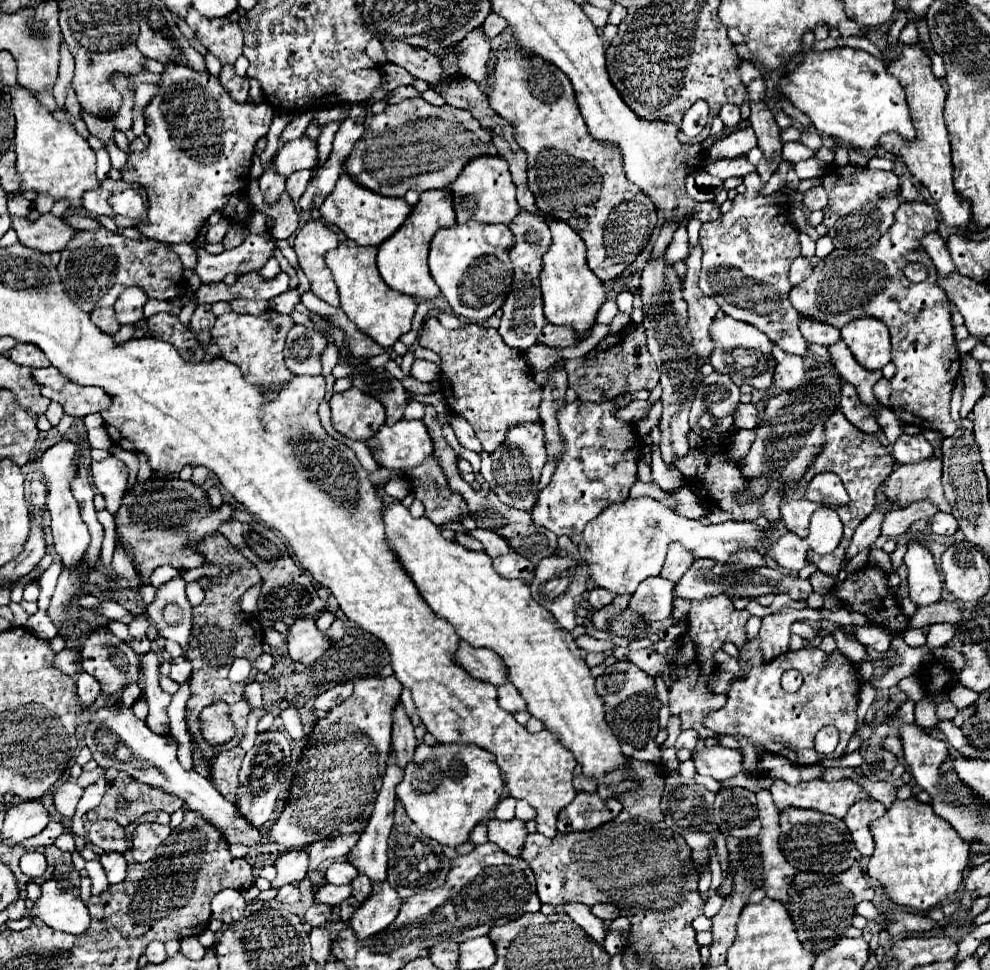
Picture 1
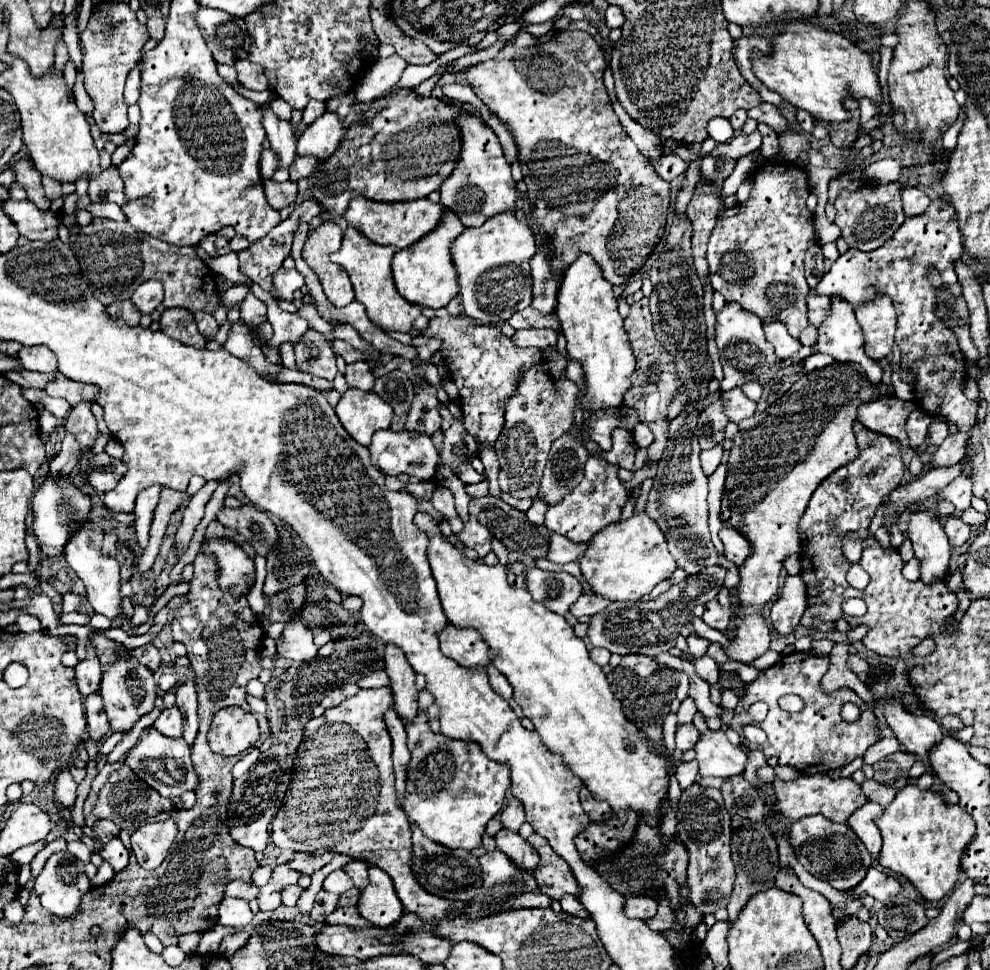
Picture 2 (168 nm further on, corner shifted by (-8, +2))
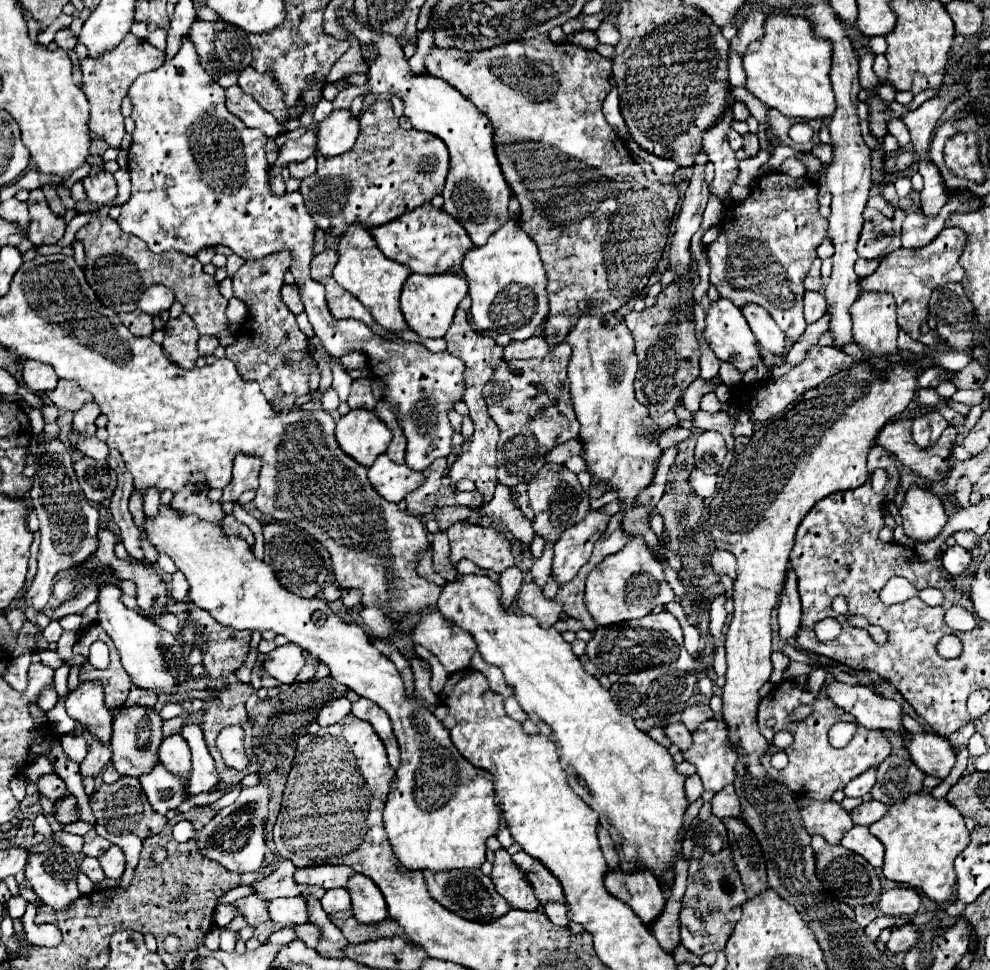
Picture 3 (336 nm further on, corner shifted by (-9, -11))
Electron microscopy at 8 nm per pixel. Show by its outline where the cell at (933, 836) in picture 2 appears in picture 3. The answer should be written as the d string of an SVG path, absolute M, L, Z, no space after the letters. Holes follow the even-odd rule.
M910 794L906 800L890 806L886 818L874 822L870 832L886 848L882 874L888 880L922 890L936 904L950 900L956 884L954 858L970 844L970 832L962 814L946 798L936 800L930 794Z

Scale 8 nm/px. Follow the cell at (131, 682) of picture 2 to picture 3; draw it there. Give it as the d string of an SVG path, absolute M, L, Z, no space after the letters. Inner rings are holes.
M140 704L122 706L112 710L112 764L122 776L140 776L142 772L150 772L150 768L158 762L158 744L162 742L162 718L154 708L144 708Z

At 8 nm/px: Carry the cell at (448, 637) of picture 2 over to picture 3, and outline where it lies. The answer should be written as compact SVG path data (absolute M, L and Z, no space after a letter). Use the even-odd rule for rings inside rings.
M436 608L422 614L422 620L412 632L412 640L428 648L448 674L470 668L470 660L476 654L476 640L472 634L446 622Z

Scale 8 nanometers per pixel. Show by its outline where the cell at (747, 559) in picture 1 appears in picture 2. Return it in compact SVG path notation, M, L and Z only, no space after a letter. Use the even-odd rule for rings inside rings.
M723 527L719 531L719 539L723 541L725 557L736 566L741 566L752 552L752 546L739 531Z

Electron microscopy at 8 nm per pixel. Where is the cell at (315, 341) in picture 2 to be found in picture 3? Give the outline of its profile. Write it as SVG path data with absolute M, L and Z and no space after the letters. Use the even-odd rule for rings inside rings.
M328 388L324 394L322 394L322 408L326 410L326 412L334 412L336 408L338 408L338 394L336 394L336 390L334 388Z

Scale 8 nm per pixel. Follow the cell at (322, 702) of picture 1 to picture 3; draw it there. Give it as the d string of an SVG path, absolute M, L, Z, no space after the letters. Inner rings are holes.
M342 696L342 698L336 698L336 700L332 700L330 704L326 704L326 706L320 710L316 722L318 722L320 726L330 726L330 724L340 722L348 712L350 712L350 702Z

